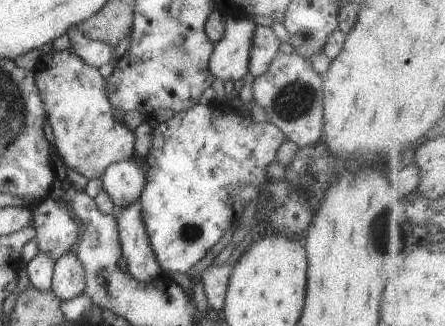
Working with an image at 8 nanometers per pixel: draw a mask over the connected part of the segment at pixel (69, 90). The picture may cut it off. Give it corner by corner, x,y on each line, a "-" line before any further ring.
67,47
63,50
50,50
45,55
37,57
31,71
43,103
45,118
50,124
54,148
63,164
69,169
84,175
86,178
101,177
104,169
113,162
131,159
133,154
134,134
112,116
113,107
110,105
104,82
98,70
71,53

